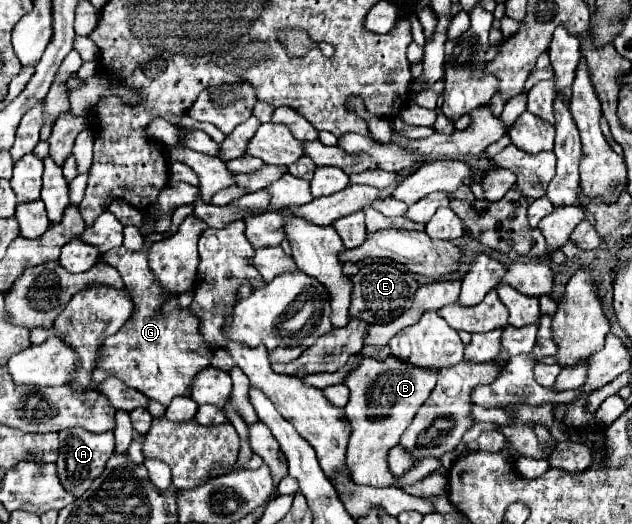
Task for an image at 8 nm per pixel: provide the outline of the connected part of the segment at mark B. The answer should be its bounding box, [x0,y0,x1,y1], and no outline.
[345,356,437,486]

